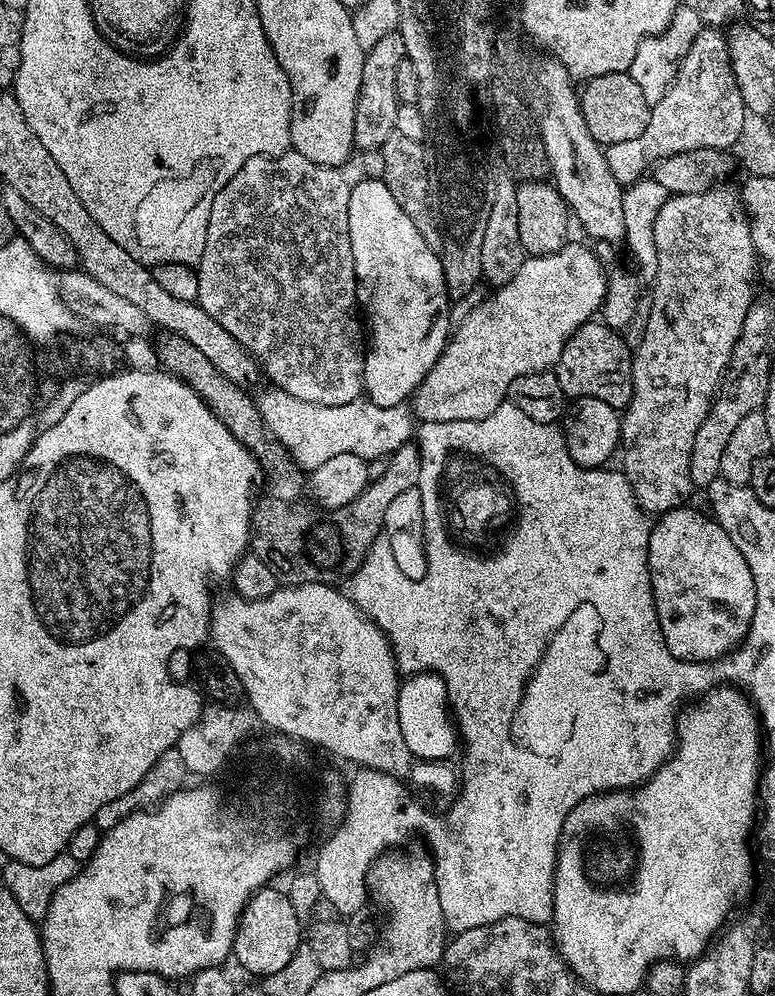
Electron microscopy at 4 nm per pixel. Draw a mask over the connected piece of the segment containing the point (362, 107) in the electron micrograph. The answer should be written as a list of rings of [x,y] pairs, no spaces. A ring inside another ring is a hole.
[[[393,31],[379,39],[372,49],[364,53],[362,66],[362,86],[358,90],[358,102],[354,110],[354,142],[356,148],[381,148],[396,130],[398,118],[398,74],[396,67],[405,59],[404,43],[399,31]]]

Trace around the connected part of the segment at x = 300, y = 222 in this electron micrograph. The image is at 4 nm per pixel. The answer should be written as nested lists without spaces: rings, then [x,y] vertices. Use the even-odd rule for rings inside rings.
[[[294,150],[283,152],[281,156],[257,156],[248,160],[222,186],[222,190],[214,198],[210,210],[210,222],[206,226],[206,250],[202,250],[202,258],[196,268],[198,274],[198,302],[218,326],[223,326],[229,334],[234,334],[238,342],[256,360],[260,371],[268,376],[275,387],[286,394],[298,398],[302,402],[314,402],[318,406],[342,406],[346,402],[361,399],[364,392],[364,353],[366,351],[366,328],[362,323],[362,313],[356,299],[356,271],[354,270],[354,254],[350,250],[350,190],[352,184],[344,177],[339,168],[322,166],[318,162],[310,162],[302,154]]]

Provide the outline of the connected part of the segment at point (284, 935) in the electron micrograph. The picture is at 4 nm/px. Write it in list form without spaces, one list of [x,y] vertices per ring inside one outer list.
[[[262,887],[248,899],[248,904],[240,913],[240,924],[236,928],[236,937],[232,943],[234,960],[237,960],[250,975],[257,978],[282,970],[282,966],[286,966],[286,962],[294,958],[302,943],[302,922],[294,906],[290,906],[287,891],[280,889],[279,892],[272,887]]]

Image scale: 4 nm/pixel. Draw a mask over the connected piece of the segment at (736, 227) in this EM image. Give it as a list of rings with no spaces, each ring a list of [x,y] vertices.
[[[715,186],[704,193],[669,195],[668,201],[659,210],[654,221],[657,274],[650,281],[652,305],[649,306],[648,317],[644,320],[644,333],[640,336],[640,345],[635,345],[632,354],[632,397],[620,418],[620,442],[623,452],[625,451],[622,471],[634,490],[634,498],[638,506],[643,512],[649,514],[663,514],[675,508],[685,507],[691,501],[688,499],[691,498],[692,492],[694,493],[694,485],[690,478],[690,454],[694,450],[694,434],[698,434],[698,426],[702,426],[702,422],[712,409],[712,401],[715,400],[716,393],[720,390],[720,381],[723,380],[724,372],[728,369],[734,342],[738,342],[738,334],[742,334],[742,322],[746,322],[746,310],[750,310],[754,299],[752,283],[756,280],[758,257],[752,237],[752,225],[749,224],[748,214],[740,203],[737,189],[726,187],[728,186]]]

